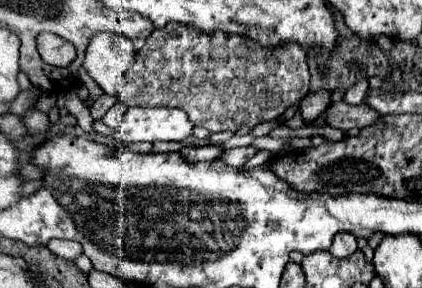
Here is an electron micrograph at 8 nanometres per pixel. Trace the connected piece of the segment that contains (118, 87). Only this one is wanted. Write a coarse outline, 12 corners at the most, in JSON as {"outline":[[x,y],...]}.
{"outline":[[100,31],[84,67],[104,93],[122,91],[132,61],[130,39]]}

